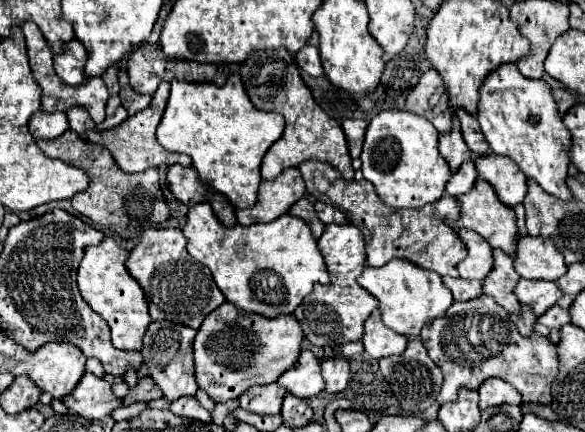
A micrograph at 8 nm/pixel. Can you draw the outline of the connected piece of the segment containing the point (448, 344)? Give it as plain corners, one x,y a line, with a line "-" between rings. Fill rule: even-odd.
481,295
465,303
455,301
441,319
435,319
421,331
421,341
427,349
427,355
443,373
443,385
437,397
439,405
455,401
459,387
479,389
479,385
489,377
499,377
511,383
521,393
523,403
551,403
549,385
557,375
557,347
551,345
547,337
537,333
531,337
521,337
509,319
509,313
501,309
493,297
-
467,315
473,317
469,331
465,331

